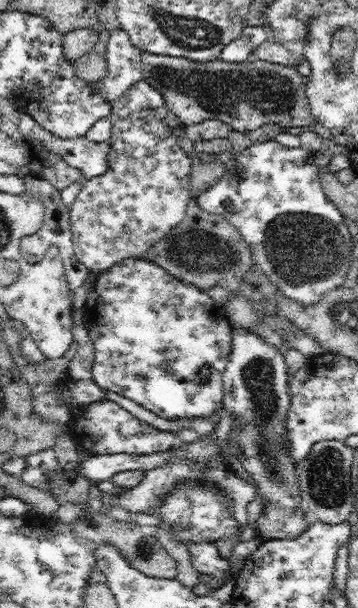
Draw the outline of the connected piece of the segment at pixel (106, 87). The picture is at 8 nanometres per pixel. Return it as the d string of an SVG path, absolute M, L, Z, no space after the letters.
M120 28L111 31L107 42L107 71L96 82L91 83L96 94L101 94L104 100L112 103L120 98L124 92L128 92L136 82L143 78L141 73L141 50L132 44L129 34Z

